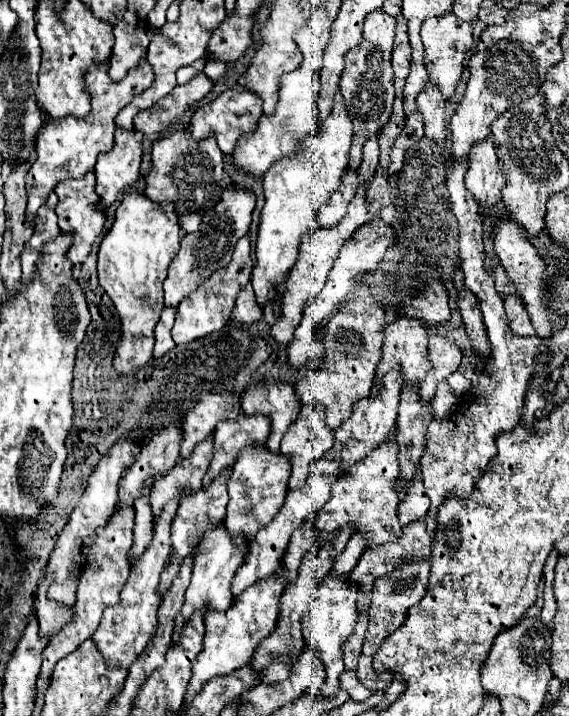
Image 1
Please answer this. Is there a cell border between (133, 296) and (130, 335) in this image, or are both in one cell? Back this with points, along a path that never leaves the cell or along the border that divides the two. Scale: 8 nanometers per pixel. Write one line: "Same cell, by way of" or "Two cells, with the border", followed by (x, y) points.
Same cell, by way of (139, 318)

